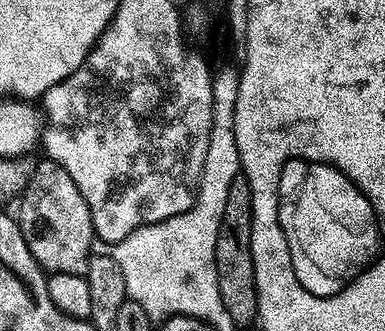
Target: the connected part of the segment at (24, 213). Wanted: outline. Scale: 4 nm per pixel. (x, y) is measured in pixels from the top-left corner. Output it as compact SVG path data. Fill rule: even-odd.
M47 158L38 159L27 173L28 185L20 196L18 223L21 234L26 238L30 254L39 262L45 273L88 275L88 257L93 255L92 219L90 206L82 198L82 190L74 186L74 178L58 166L58 162Z

